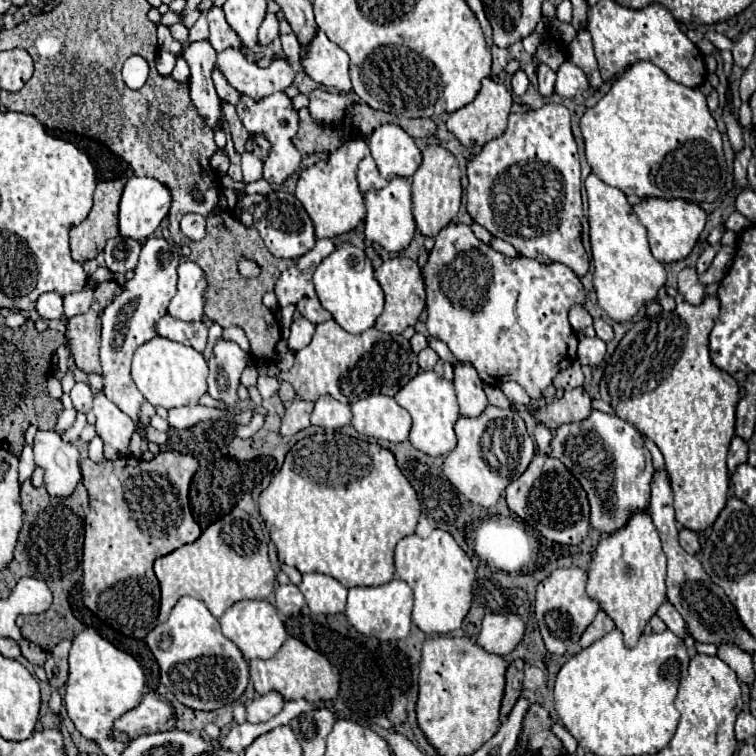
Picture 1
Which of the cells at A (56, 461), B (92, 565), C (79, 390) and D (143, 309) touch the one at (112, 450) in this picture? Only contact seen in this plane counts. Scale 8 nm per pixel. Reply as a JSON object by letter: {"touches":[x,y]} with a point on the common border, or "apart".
{"A":"apart","B":{"touches":[115,459]},"C":{"touches":[92,402]},"D":{"touches":[117,406]}}

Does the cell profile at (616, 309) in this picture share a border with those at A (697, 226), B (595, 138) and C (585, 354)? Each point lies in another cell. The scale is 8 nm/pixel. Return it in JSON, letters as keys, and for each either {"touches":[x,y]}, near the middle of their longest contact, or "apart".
{"A":{"touches":[646,236]},"B":{"touches":[607,183]},"C":"apart"}

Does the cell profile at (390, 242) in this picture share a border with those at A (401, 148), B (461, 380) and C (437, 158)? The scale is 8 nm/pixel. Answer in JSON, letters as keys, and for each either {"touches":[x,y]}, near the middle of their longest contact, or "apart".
{"A":{"touches":[400,176]},"B":"apart","C":{"touches":[412,204]}}

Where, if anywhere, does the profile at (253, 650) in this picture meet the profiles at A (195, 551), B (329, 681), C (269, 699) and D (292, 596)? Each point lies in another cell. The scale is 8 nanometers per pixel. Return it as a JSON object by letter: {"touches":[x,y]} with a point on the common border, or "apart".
{"A":{"touches":[239,601]},"B":{"touches":[270,657]},"C":"apart","D":{"touches":[277,610]}}

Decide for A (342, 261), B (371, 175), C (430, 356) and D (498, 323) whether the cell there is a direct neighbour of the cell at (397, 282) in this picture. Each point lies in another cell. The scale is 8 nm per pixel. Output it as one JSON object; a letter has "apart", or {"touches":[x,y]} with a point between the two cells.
{"A":{"touches":[383,295]},"B":"apart","C":"apart","D":{"touches":[425,291]}}

